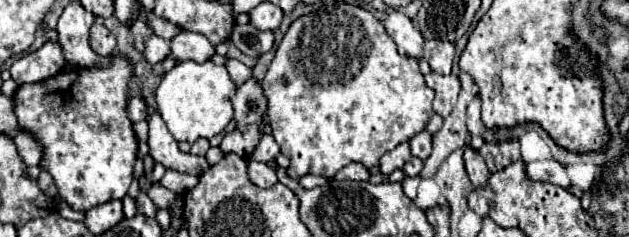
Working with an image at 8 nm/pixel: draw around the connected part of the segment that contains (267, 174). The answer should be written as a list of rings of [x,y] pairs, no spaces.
[[[249,159],[249,179],[257,187],[271,187],[277,183],[275,171],[267,163],[259,163],[255,159]]]

